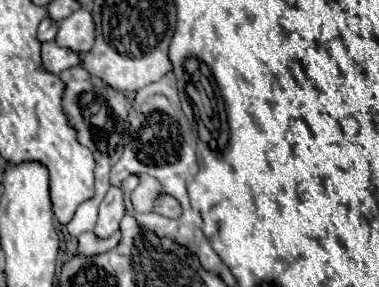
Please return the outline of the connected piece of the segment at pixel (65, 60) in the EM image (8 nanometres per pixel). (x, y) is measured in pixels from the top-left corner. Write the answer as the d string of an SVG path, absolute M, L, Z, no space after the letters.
M55 41L41 45L41 67L53 75L61 73L63 69L75 67L79 63L81 59L77 53L71 53L71 49L63 49L55 45Z

